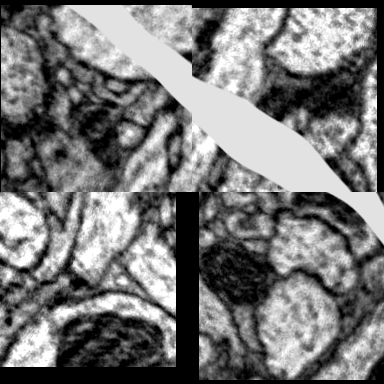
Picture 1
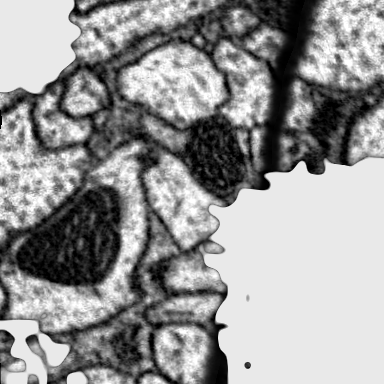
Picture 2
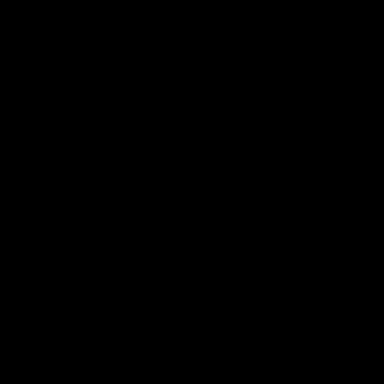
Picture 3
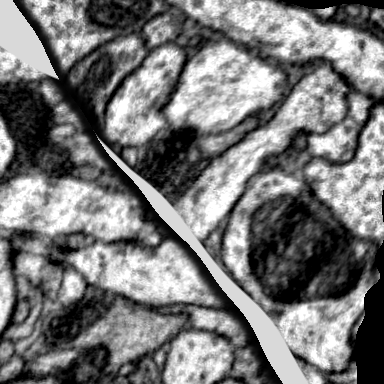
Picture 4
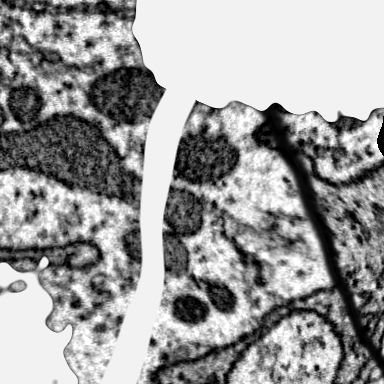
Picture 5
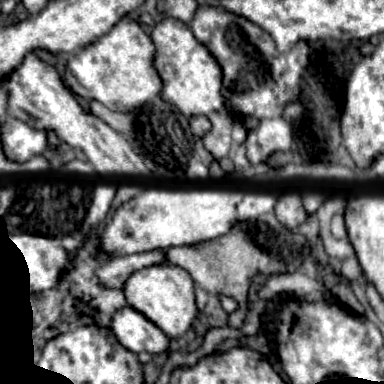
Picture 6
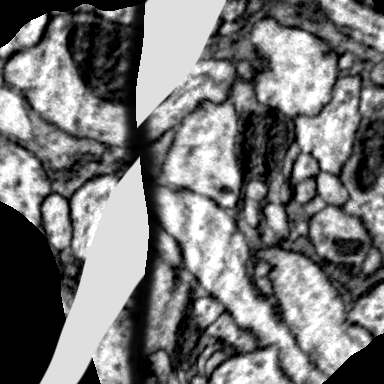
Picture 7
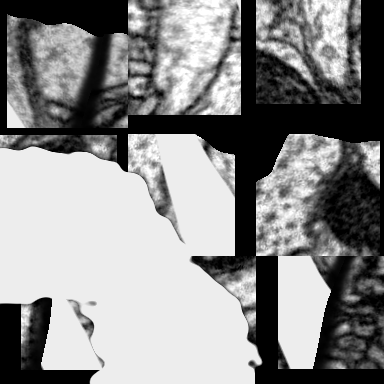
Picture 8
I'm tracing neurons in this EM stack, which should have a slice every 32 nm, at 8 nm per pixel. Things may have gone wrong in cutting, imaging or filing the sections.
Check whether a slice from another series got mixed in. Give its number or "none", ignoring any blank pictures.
5

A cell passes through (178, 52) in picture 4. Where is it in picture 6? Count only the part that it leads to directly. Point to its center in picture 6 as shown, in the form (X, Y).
(189, 77)

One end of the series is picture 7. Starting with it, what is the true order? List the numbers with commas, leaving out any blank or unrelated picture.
7, 2, 1, 4, 6, 8

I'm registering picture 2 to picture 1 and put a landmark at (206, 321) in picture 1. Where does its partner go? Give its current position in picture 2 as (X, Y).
(153, 171)

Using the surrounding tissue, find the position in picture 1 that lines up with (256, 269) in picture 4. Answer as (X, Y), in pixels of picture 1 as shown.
(100, 318)

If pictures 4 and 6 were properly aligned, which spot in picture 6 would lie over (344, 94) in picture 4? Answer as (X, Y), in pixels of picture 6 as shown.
(15, 91)

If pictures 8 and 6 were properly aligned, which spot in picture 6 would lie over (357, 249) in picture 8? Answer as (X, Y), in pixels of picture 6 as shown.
(292, 99)

